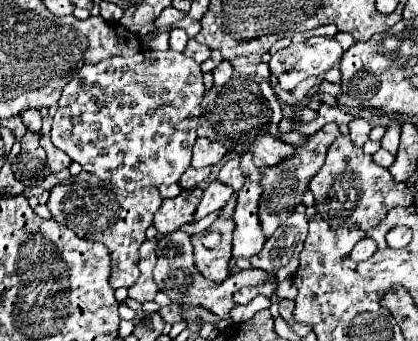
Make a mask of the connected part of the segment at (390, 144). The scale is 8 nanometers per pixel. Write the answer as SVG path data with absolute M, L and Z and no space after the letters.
M391 120L391 124L387 126L385 136L381 138L381 146L383 146L385 150L389 150L391 154L397 154L399 134L401 134L401 122L399 122L399 120Z

